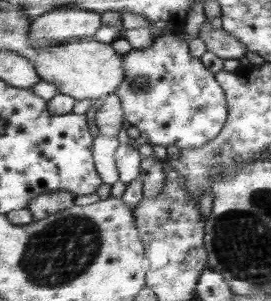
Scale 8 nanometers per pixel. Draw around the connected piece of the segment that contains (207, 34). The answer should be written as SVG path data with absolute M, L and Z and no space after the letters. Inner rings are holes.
M202 23L198 36L207 44L208 50L220 59L240 59L245 54L245 46L230 36L224 29L215 29L213 24Z

